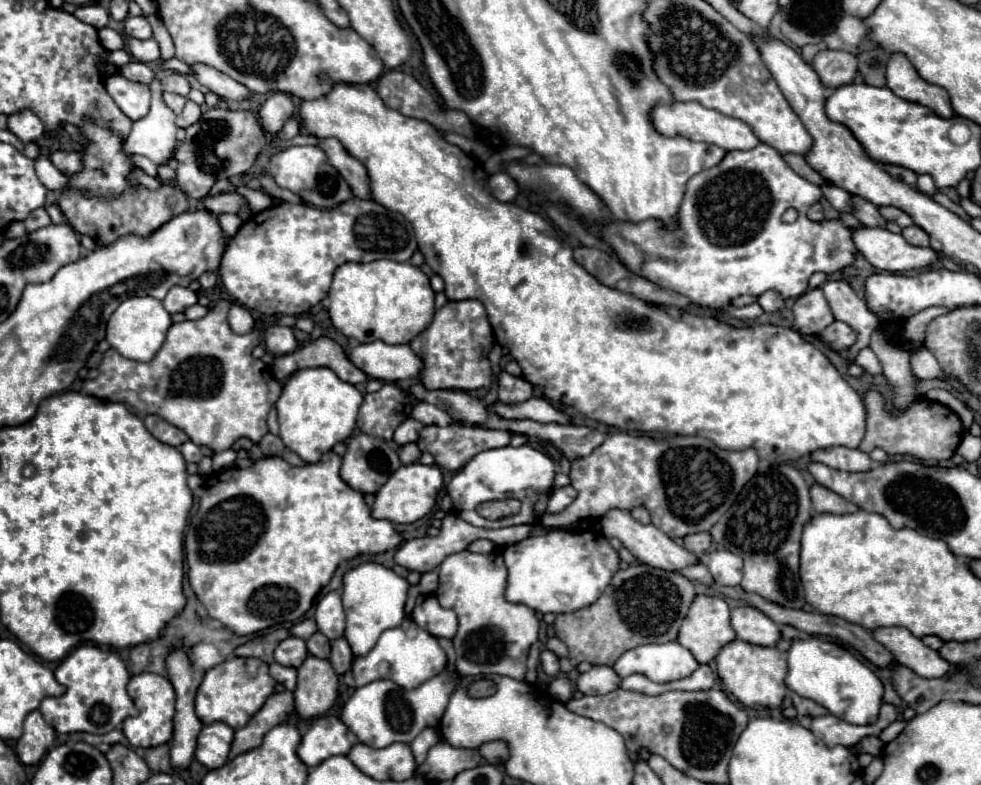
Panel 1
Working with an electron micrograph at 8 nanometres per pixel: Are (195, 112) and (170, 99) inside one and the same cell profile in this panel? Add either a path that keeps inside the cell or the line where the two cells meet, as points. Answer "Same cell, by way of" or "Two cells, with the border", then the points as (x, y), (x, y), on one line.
Two cells, with the border (176, 115), (179, 115), (183, 111), (183, 108), (185, 107), (185, 104), (187, 103), (188, 99)

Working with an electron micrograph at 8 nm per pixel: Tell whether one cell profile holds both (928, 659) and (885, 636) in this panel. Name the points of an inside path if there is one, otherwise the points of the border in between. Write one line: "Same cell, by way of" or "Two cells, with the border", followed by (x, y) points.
Same cell, by way of (918, 661), (910, 653)

